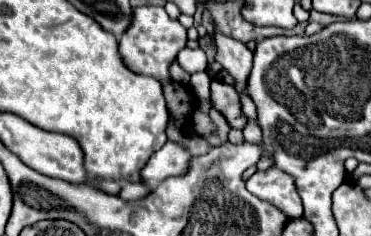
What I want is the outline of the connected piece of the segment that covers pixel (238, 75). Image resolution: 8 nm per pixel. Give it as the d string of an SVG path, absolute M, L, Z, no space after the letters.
M214 25L214 45L216 45L216 61L230 73L236 91L246 95L246 81L252 69L250 49L244 43L222 35L216 29L216 25Z

